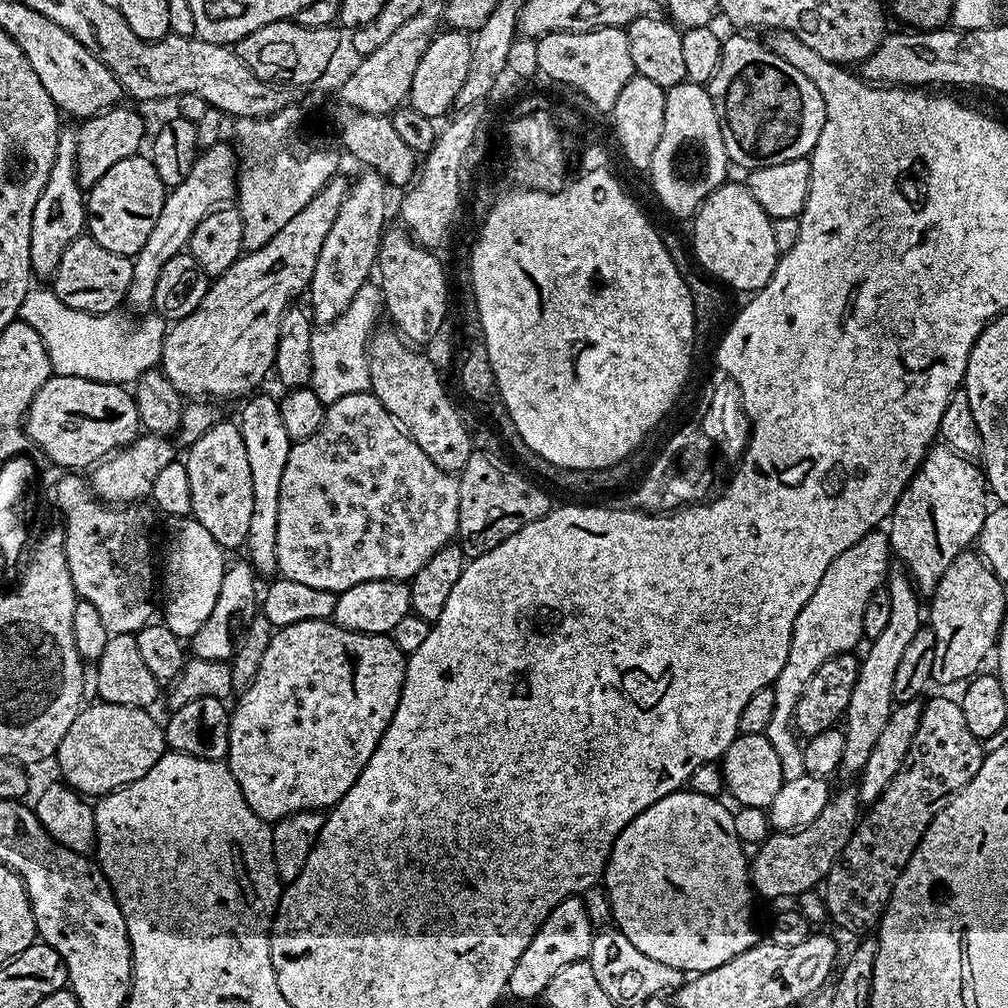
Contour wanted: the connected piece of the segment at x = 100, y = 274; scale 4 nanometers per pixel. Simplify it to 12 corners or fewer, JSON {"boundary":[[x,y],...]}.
{"boundary":[[81,234],[50,287],[102,316],[125,303],[132,260]]}

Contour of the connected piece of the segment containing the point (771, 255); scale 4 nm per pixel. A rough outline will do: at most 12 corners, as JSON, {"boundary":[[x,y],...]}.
{"boundary":[[725,182],[691,221],[709,277],[743,294],[776,269],[773,217]]}

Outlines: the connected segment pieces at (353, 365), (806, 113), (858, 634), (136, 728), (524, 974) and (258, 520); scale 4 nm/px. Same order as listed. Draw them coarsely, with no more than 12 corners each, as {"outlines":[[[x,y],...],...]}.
{"outlines":[[[364,284],[312,334],[310,387],[327,406],[369,391],[381,290]],[[722,43],[706,87],[733,165],[811,157],[824,99],[767,43]],[[871,530],[834,558],[794,622],[766,733],[805,775],[794,706],[822,662],[852,652],[890,562]],[[81,707],[54,757],[85,798],[166,751],[149,709]],[[580,896],[554,906],[508,979],[543,997],[550,978],[589,959],[594,929]],[[276,396],[238,417],[254,511],[247,545],[276,543],[282,474],[294,441]]]}

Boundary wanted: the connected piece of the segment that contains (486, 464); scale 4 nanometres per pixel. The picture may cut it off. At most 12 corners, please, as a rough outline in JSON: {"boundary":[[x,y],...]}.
{"boundary":[[476,450],[458,473],[468,560],[551,512],[535,479]]}

